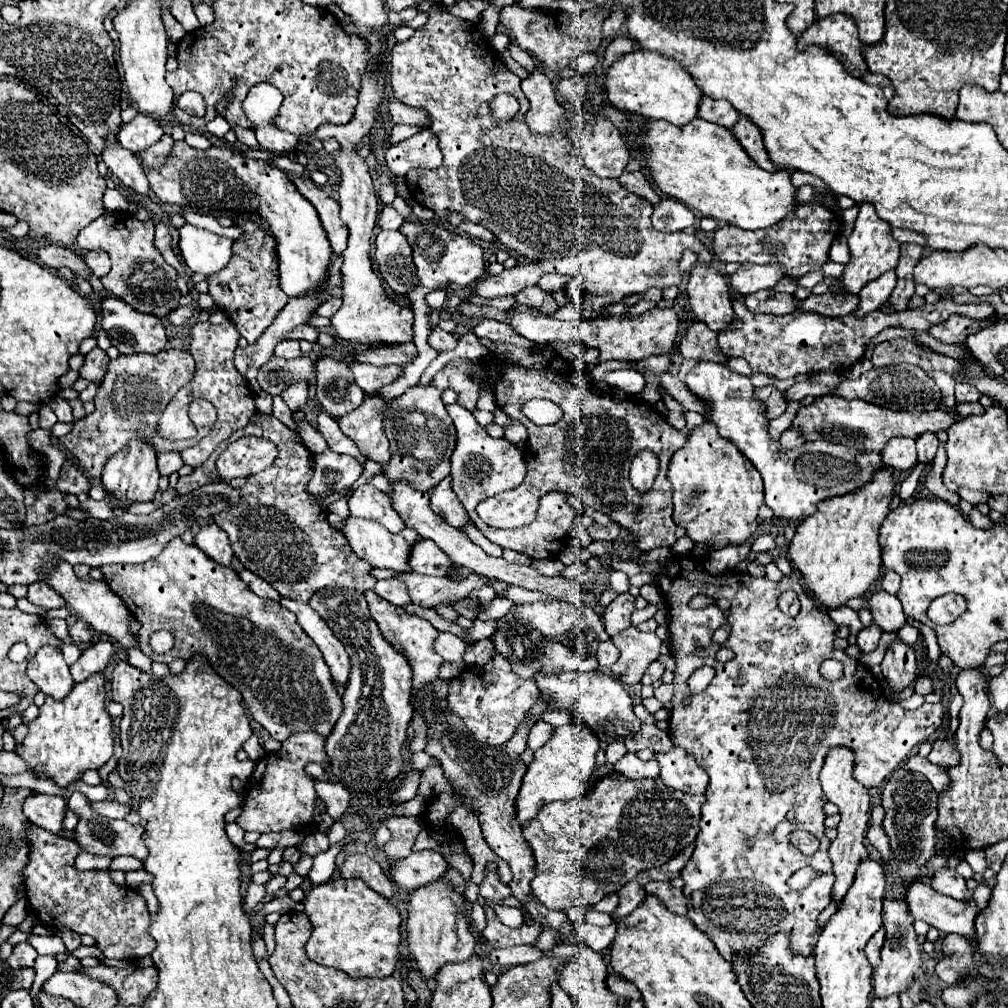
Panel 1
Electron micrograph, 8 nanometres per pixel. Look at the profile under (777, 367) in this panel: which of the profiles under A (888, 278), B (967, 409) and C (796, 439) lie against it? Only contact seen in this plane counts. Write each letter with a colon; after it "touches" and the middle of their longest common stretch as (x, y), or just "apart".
A: touches (866, 312)
B: apart
C: apart

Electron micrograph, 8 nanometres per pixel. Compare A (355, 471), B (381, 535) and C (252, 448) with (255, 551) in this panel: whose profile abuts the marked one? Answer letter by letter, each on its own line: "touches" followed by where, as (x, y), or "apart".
A: touches (308, 484)
B: touches (353, 550)
C: touches (268, 466)

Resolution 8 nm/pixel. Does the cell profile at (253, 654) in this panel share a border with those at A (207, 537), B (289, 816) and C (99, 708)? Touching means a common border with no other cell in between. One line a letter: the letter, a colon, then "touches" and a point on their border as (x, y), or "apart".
A: touches (209, 556)
B: touches (305, 731)
C: apart

